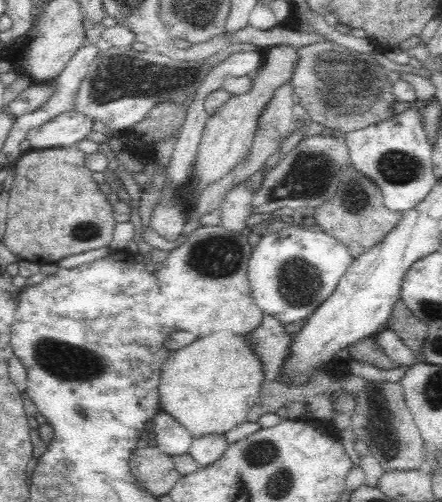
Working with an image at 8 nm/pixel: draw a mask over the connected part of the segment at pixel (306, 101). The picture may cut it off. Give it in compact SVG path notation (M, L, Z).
M329 41L305 46L299 50L299 53L295 60L296 68L290 84L294 87L294 92L298 94L300 104L309 114L309 118L326 126L326 131L339 130L347 133L361 130L365 126L377 124L395 116L393 104L398 100L393 93L394 85L389 82L388 70L378 64L373 54L369 53L366 56L362 53L354 53L349 49L339 48Z

